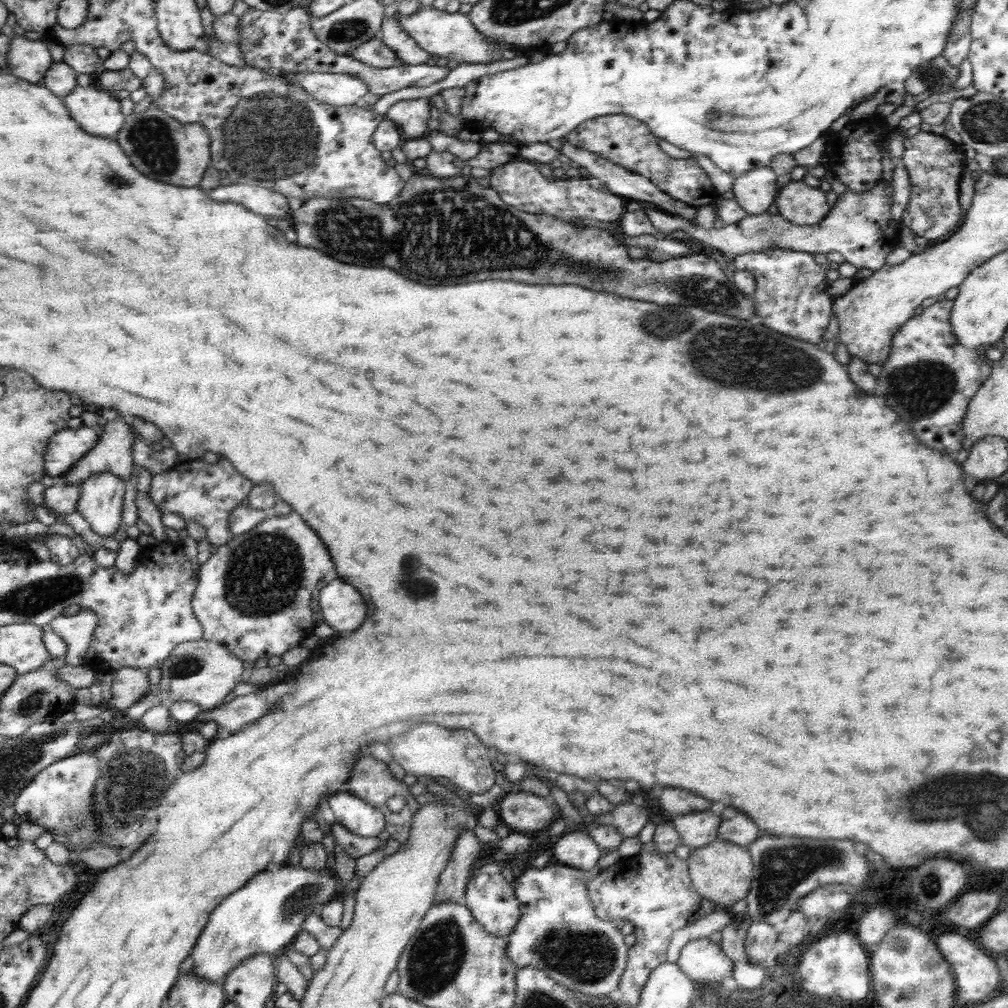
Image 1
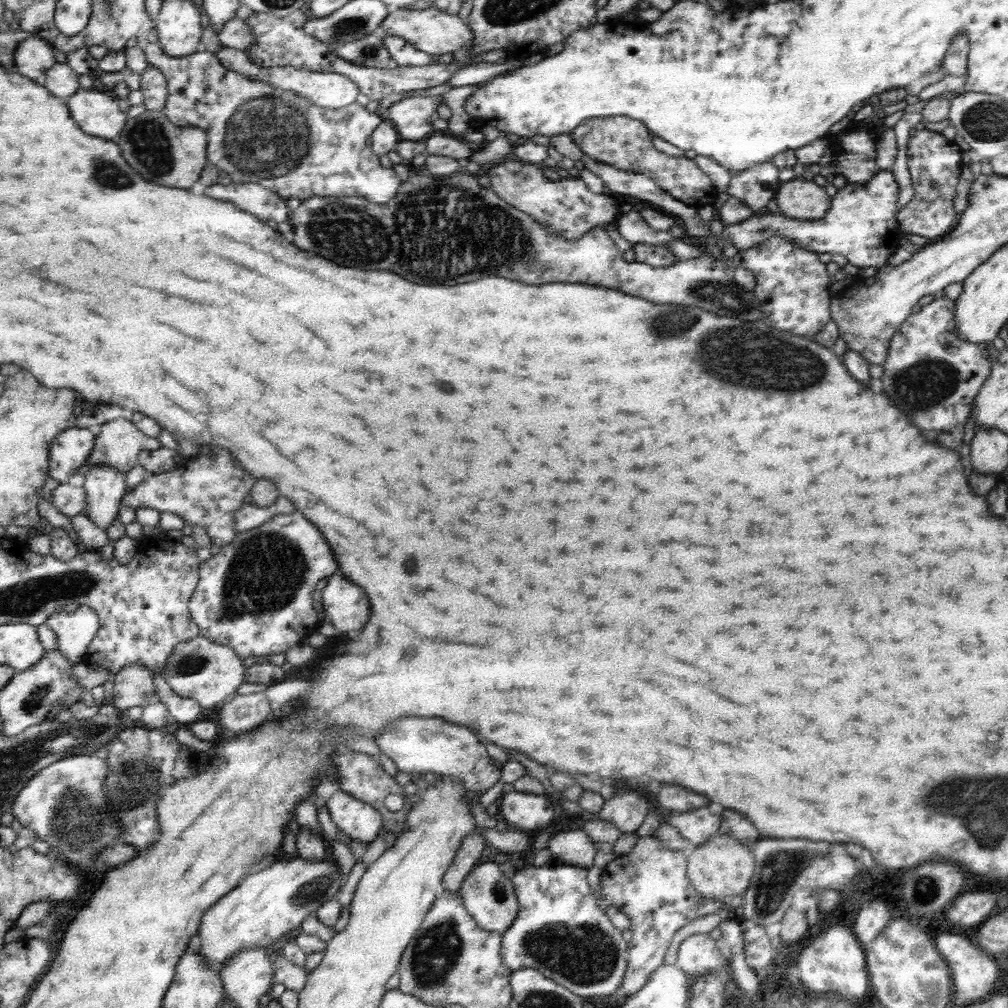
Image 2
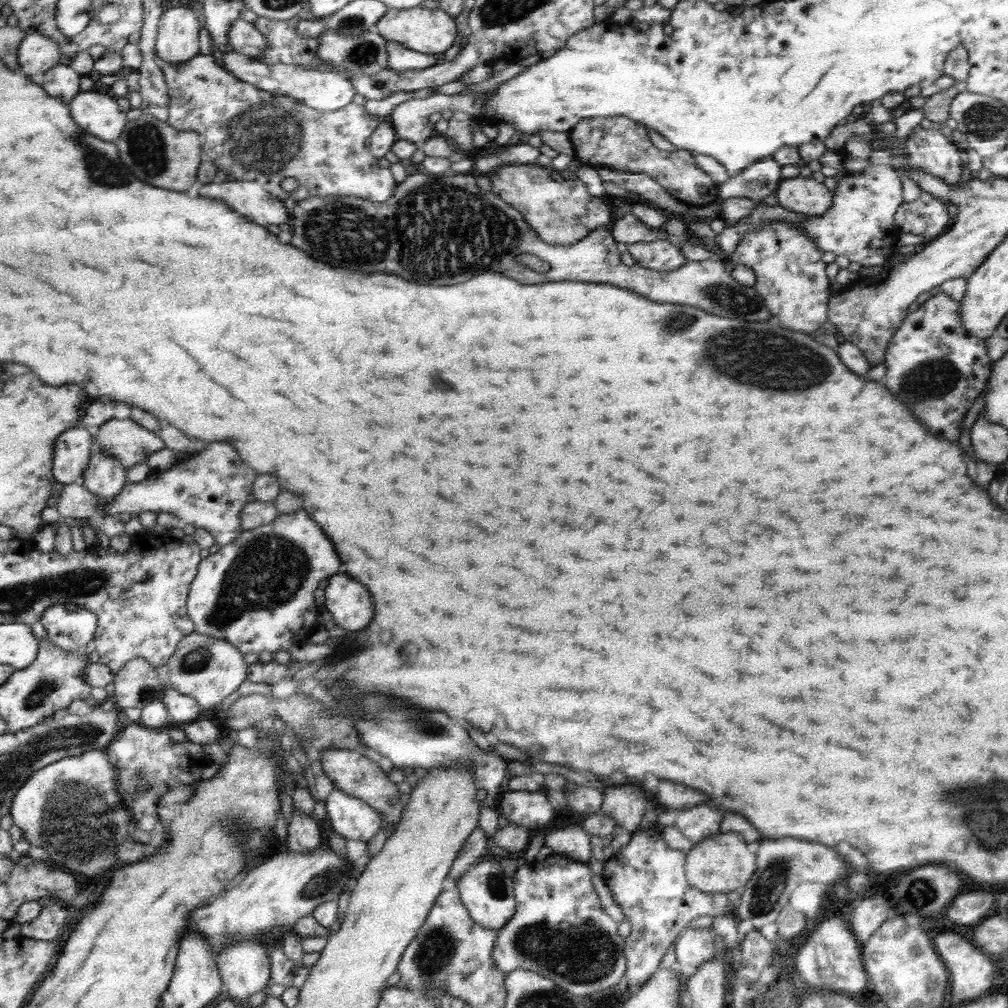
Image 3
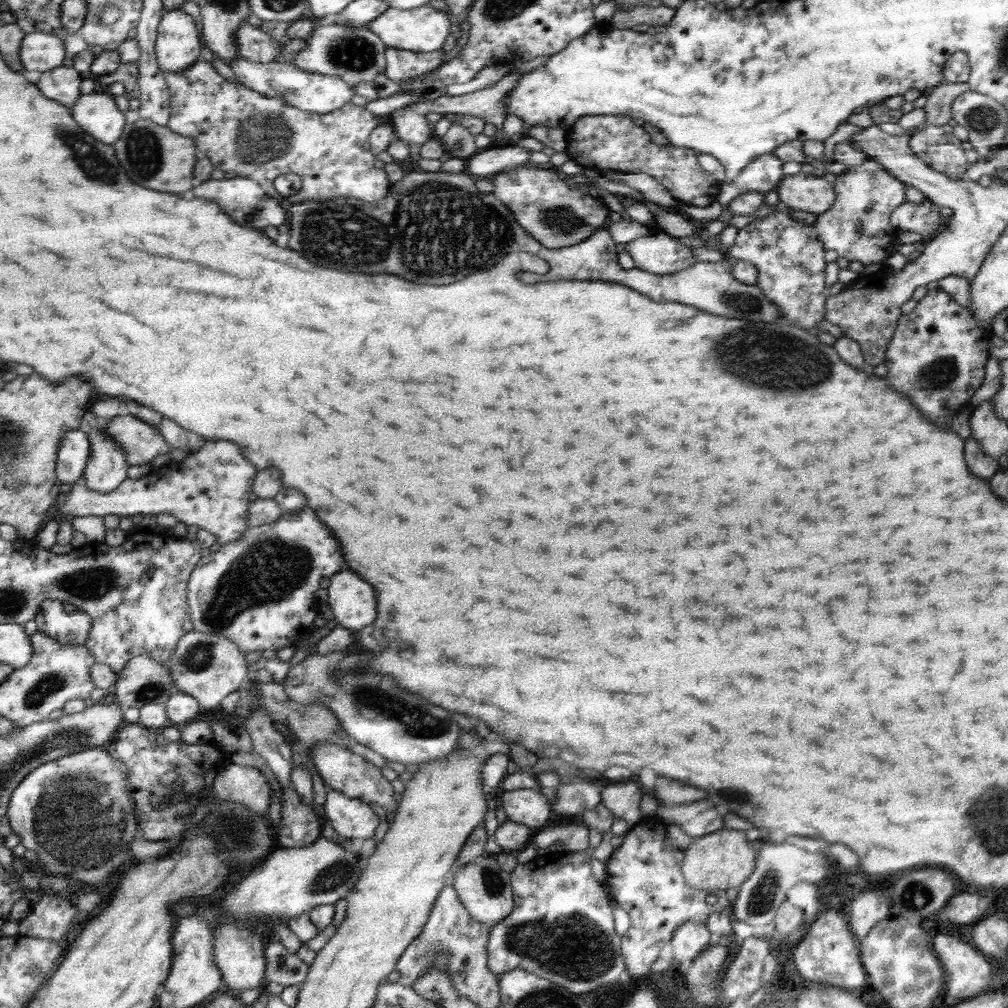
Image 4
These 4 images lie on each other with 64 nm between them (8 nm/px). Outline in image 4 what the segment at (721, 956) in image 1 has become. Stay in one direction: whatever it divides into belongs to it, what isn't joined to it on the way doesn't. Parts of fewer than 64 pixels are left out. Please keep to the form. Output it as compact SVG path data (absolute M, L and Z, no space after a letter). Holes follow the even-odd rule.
M683 922L679 924L679 928L675 928L675 932L671 934L671 946L673 946L673 958L675 964L683 964L683 962L693 962L695 956L699 956L703 950L707 950L711 946L715 938L711 936L711 932L697 922Z

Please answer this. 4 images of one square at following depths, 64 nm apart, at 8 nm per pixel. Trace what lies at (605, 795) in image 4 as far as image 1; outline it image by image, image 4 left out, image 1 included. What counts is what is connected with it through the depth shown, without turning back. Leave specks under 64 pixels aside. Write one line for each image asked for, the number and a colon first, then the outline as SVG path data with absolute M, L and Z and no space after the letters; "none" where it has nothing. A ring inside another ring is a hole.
1: M633 796L631 802L615 804L609 814L599 814L589 820L589 824L593 824L593 828L595 826L613 826L623 836L623 840L637 836L639 830L647 822L649 822L647 806L645 806L645 798L641 798L641 796Z
2: M617 784L617 792L609 800L605 800L603 808L599 810L599 814L593 814L593 818L615 824L615 828L619 828L621 834L623 832L635 834L647 812L649 812L647 798L639 796L635 790L627 786Z
3: M623 784L623 786L613 786L603 792L603 804L601 812L611 816L617 826L621 826L627 832L637 832L639 822L645 814L645 794L643 788Z

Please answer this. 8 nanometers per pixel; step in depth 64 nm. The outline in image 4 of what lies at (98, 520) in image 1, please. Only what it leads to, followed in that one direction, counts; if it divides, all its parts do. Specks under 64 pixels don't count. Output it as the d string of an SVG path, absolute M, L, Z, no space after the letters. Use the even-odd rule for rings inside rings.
M87 412L85 420L93 428L93 432L89 434L93 452L83 476L83 484L103 494L117 492L117 488L121 488L127 480L127 470L131 466L127 462L127 452L119 442L113 440L113 436L107 434L107 426L103 426L101 418Z

